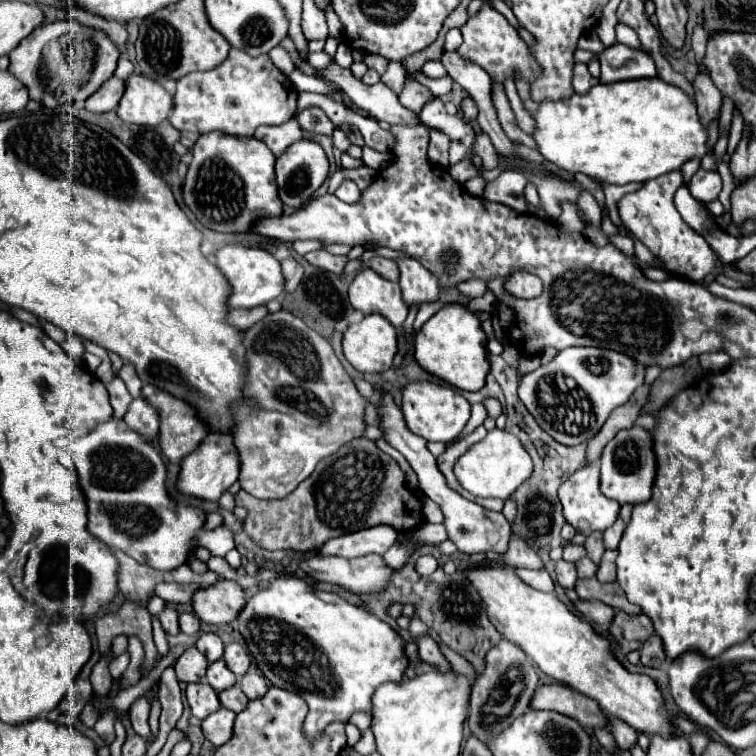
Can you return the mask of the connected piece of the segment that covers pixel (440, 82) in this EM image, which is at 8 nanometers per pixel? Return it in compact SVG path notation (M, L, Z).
M421 72L415 76L415 80L417 80L417 82L421 82L423 86L427 86L435 96L443 96L443 94L447 94L447 92L451 90L451 84L453 84L453 78L451 78L451 76L431 80L431 78L427 78L427 76L425 76L425 74L421 74Z

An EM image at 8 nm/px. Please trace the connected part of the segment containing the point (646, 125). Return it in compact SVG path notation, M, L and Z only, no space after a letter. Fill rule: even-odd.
M661 78L625 80L611 84L595 84L585 94L571 94L563 100L539 102L533 116L533 140L539 154L569 174L585 174L599 184L629 184L649 182L667 172L679 170L693 156L705 156L719 138L719 122L707 128L699 122L695 102L679 88L663 82Z

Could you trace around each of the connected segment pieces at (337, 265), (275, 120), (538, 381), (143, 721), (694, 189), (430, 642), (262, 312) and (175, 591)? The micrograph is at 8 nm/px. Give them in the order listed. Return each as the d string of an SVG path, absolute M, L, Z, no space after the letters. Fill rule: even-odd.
M309 252L303 256L311 266L315 268L321 268L321 270L327 270L327 272L333 272L333 274L343 274L343 268L345 264L349 262L347 256L335 256L335 254L329 254L329 252Z
M231 50L227 60L219 64L213 70L207 72L191 72L185 78L177 82L177 92L173 96L173 112L169 116L169 122L177 130L207 134L213 130L219 130L223 134L231 136L253 136L255 128L261 124L281 124L293 116L297 110L297 94L293 94L291 80L271 62L269 56L249 56L243 50Z
M565 348L561 350L553 362L545 364L545 366L539 366L535 372L527 374L521 378L521 384L519 384L519 398L521 402L525 404L525 408L531 412L531 416L537 420L537 424L551 436L555 438L557 442L565 444L565 446L577 446L577 444L583 444L583 442L589 442L599 430L601 426L605 424L605 420L609 418L609 414L617 408L617 406L623 406L631 394L645 382L645 366L641 366L641 362L633 362L633 358L621 354L621 352L615 352L615 350L605 350L605 348ZM565 380L569 380L571 384L575 384L573 388L583 388L583 392L591 404L581 404L581 400L577 402L577 392L573 394L571 388L565 386ZM547 382L553 382L555 388L559 390L559 394L547 394L545 388L547 388Z
M145 696L139 698L137 702L133 702L131 708L129 708L131 726L133 726L133 730L135 730L139 736L143 736L145 740L151 738L151 730L149 730L149 722L147 722L147 720L149 720L149 710L151 710L151 706L149 706L149 702L147 702Z
M699 168L687 188L693 198L697 198L703 204L709 204L709 202L717 200L719 192L721 192L721 176L717 172L707 172L707 170Z
M429 634L421 636L421 640L419 640L419 658L421 658L423 662L435 666L435 668L441 670L441 672L453 672L451 664L445 660L445 656L441 654L437 642L435 642Z
M257 306L257 308L251 308L251 310L231 310L227 314L227 322L237 330L247 330L249 326L253 326L255 322L259 322L265 316L267 316L265 306Z
M161 582L155 586L155 594L163 600L163 602L171 602L171 604L183 604L183 602L191 602L191 596L195 594L195 590L201 588L199 584L177 584L177 582Z

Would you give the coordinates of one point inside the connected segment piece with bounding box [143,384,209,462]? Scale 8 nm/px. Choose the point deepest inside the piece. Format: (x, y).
(182, 430)

